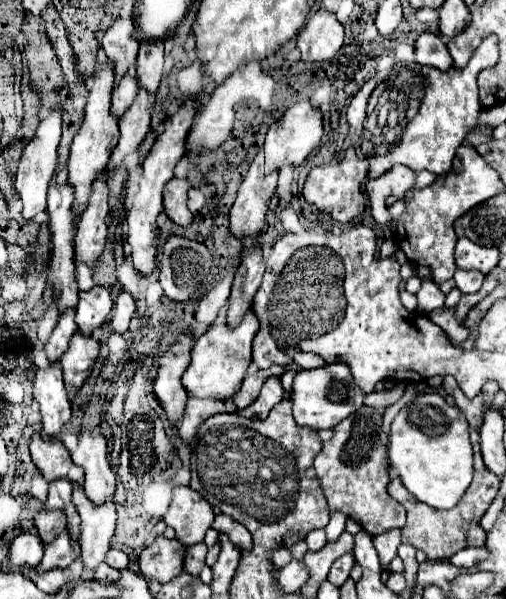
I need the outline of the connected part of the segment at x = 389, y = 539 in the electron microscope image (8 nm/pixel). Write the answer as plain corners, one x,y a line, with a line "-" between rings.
390,529
386,533
380,533
380,535
374,535
372,537
372,543
380,555
380,563
382,563
382,569
388,571
390,567
390,561
396,557
396,549
400,545
400,529

